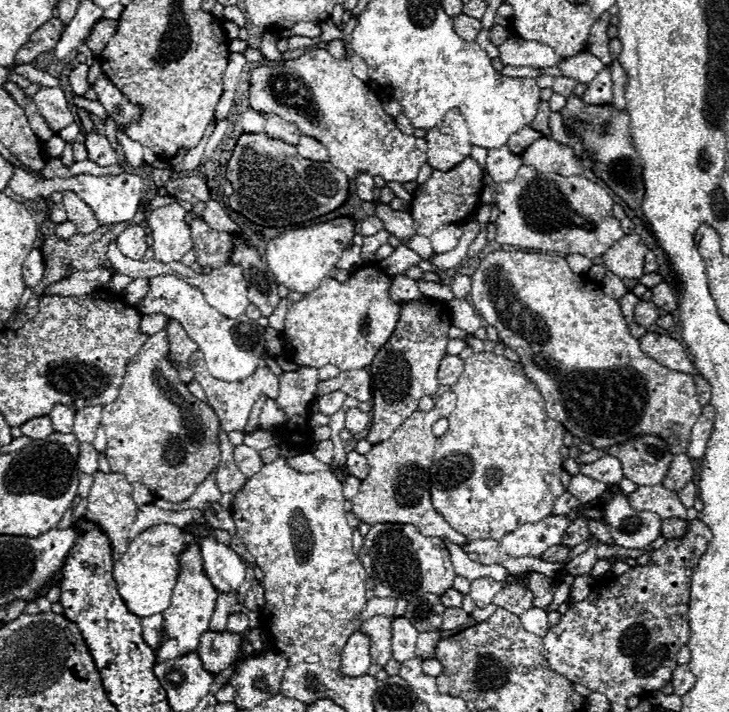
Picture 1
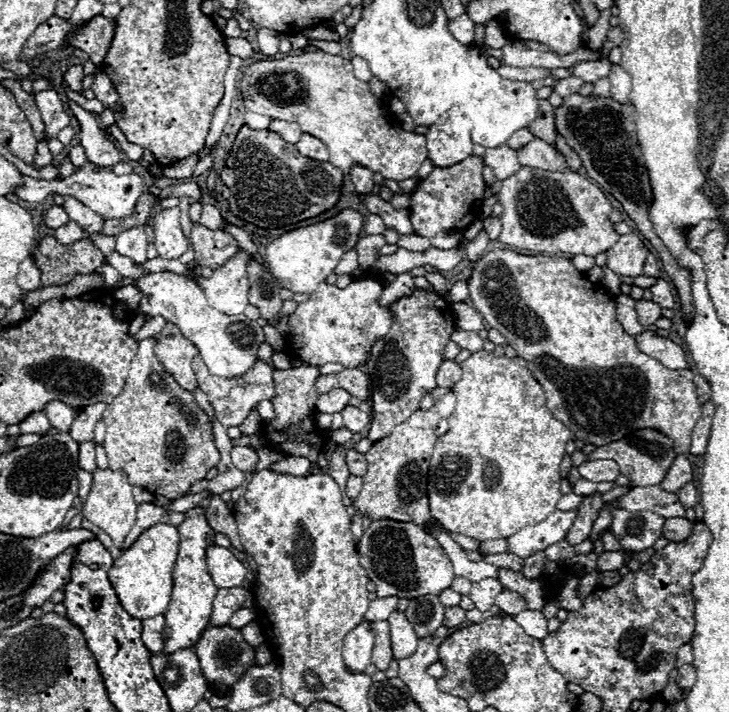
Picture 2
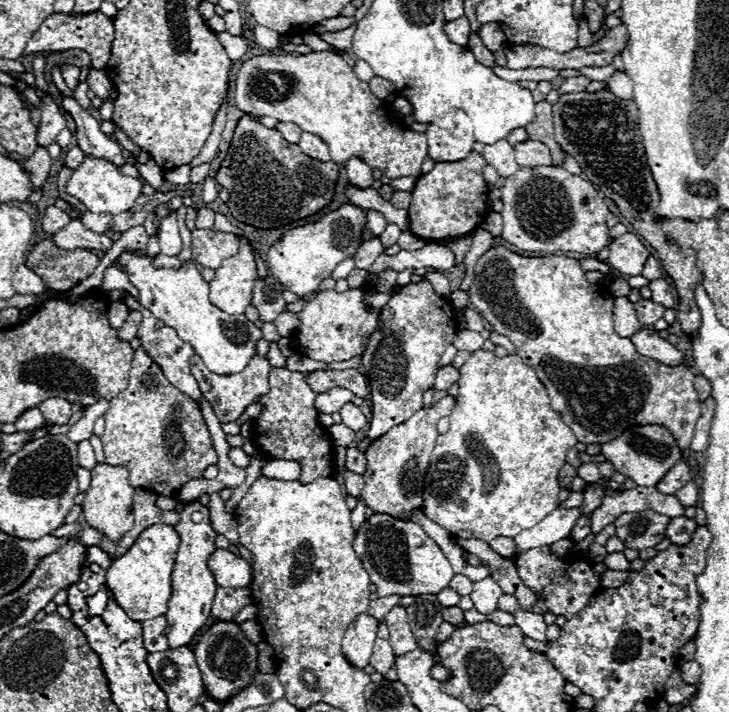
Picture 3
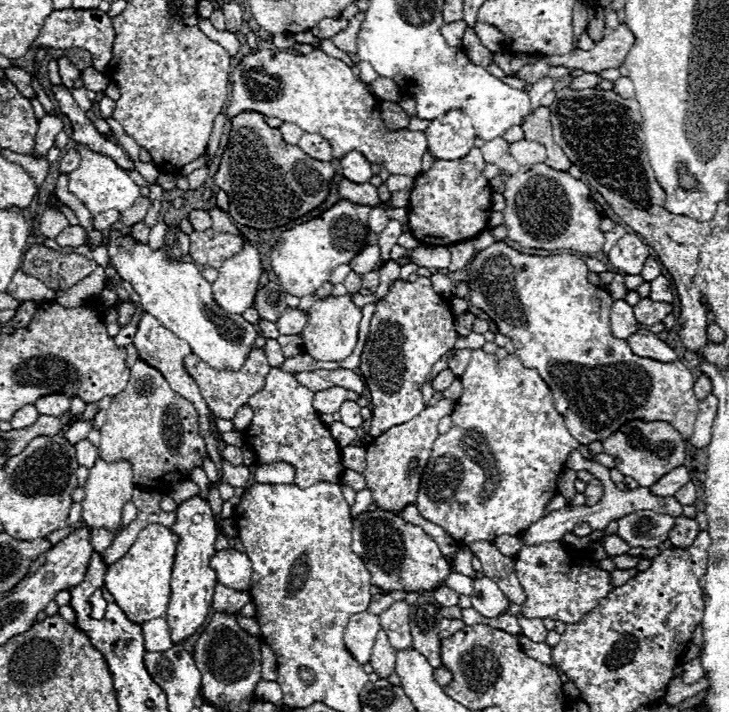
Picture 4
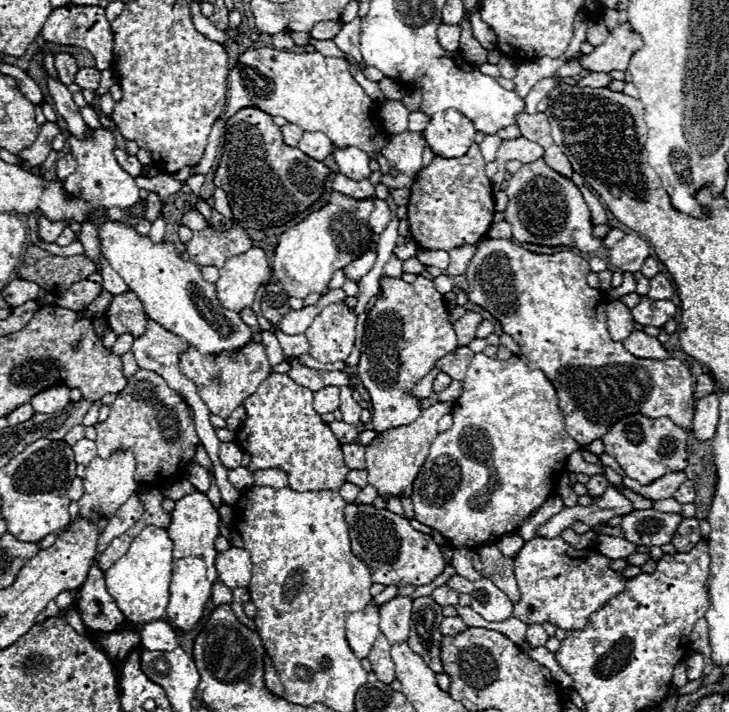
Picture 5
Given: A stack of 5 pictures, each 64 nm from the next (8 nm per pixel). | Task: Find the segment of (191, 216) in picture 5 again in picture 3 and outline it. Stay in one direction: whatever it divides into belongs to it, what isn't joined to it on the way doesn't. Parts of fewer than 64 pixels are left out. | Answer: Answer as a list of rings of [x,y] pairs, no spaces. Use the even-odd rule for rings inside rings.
[[[200,208],[198,218],[196,218],[196,228],[214,228],[214,210],[210,208]]]

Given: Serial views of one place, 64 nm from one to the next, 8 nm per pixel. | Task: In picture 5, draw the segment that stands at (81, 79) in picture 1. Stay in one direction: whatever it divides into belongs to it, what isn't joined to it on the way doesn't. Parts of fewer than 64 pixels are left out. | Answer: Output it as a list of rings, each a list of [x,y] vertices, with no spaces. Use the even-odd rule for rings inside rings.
[[[54,54],[56,60],[56,70],[58,70],[58,78],[60,82],[64,82],[66,86],[74,84],[74,78],[78,74],[78,64],[70,54]]]

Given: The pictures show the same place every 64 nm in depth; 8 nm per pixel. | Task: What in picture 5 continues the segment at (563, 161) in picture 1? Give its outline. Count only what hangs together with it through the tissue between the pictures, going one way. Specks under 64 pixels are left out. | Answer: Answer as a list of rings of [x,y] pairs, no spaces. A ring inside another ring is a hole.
[[[522,136],[516,140],[504,140],[498,150],[498,156],[496,156],[498,174],[492,178],[494,190],[496,190],[496,186],[500,186],[504,182],[504,164],[508,160],[518,160],[522,164],[528,164],[528,162],[536,162],[542,156],[544,156],[544,148],[532,140],[526,140]]]

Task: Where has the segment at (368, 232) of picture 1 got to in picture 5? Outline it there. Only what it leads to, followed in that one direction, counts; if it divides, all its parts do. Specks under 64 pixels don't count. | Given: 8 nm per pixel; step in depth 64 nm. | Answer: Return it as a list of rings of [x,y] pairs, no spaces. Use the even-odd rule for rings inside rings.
[[[374,200],[374,210],[372,210],[372,214],[370,214],[370,226],[372,226],[372,230],[376,232],[376,234],[380,234],[380,232],[384,232],[386,230],[386,226],[388,226],[388,222],[390,222],[390,218],[392,218],[392,210],[390,210],[390,206],[386,204],[386,200]]]

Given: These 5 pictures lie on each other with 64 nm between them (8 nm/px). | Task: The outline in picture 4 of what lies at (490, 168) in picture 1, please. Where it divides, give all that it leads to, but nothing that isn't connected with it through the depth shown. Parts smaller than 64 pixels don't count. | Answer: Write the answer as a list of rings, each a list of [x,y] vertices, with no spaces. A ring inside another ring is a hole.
[[[502,137],[486,142],[480,150],[486,163],[495,164],[508,176],[516,174],[516,170],[520,168],[520,164],[510,156],[509,143]]]

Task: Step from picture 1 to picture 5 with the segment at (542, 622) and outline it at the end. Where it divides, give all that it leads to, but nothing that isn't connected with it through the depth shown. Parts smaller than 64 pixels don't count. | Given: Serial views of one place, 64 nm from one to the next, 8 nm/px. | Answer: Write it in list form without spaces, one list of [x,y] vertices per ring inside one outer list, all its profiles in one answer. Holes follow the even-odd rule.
[[[528,624],[526,640],[530,642],[530,646],[532,646],[532,648],[536,648],[536,646],[546,646],[548,634],[546,634],[546,630],[542,628],[542,624]]]

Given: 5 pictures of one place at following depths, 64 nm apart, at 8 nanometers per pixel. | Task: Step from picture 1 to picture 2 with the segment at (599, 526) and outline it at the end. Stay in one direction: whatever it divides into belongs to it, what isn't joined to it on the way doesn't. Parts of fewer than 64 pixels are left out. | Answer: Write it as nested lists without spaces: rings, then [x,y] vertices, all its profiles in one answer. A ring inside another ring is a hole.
[[[610,530],[600,532],[600,540],[602,540],[602,544],[604,544],[604,550],[608,550],[608,552],[618,552],[618,550],[622,550],[620,542],[616,540],[616,536],[614,536]]]

